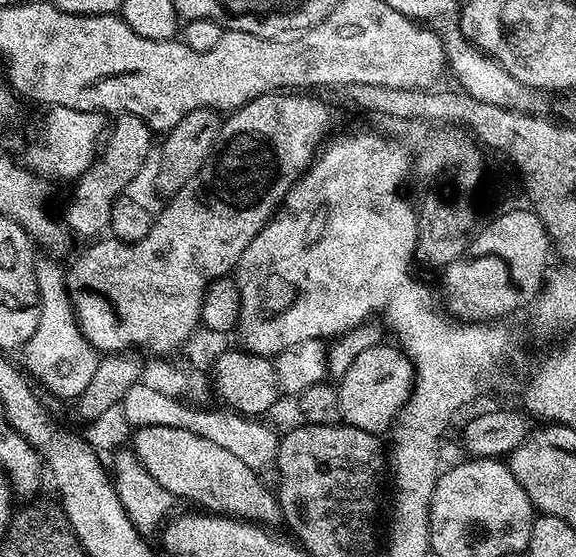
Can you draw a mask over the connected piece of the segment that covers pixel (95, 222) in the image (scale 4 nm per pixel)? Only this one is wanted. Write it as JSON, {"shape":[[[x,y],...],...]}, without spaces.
{"shape":[[[119,113],[113,118],[100,149],[100,160],[90,165],[88,171],[77,177],[72,185],[74,190],[66,205],[64,224],[75,238],[94,239],[109,230],[112,203],[117,197],[123,196],[129,190],[126,188],[137,179],[138,172],[145,167],[146,160],[150,157],[150,144],[154,140],[156,141],[155,134],[148,123],[144,123],[144,119],[131,113]]]}

